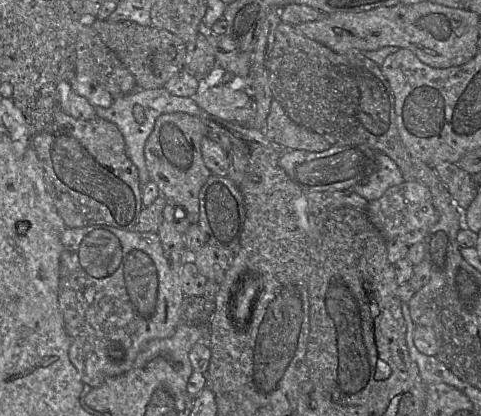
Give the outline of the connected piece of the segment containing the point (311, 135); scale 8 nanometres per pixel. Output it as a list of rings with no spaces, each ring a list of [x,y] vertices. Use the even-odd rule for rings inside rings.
[[[274,99],[263,132],[268,139],[288,149],[322,152],[332,147],[321,134],[295,123]]]

